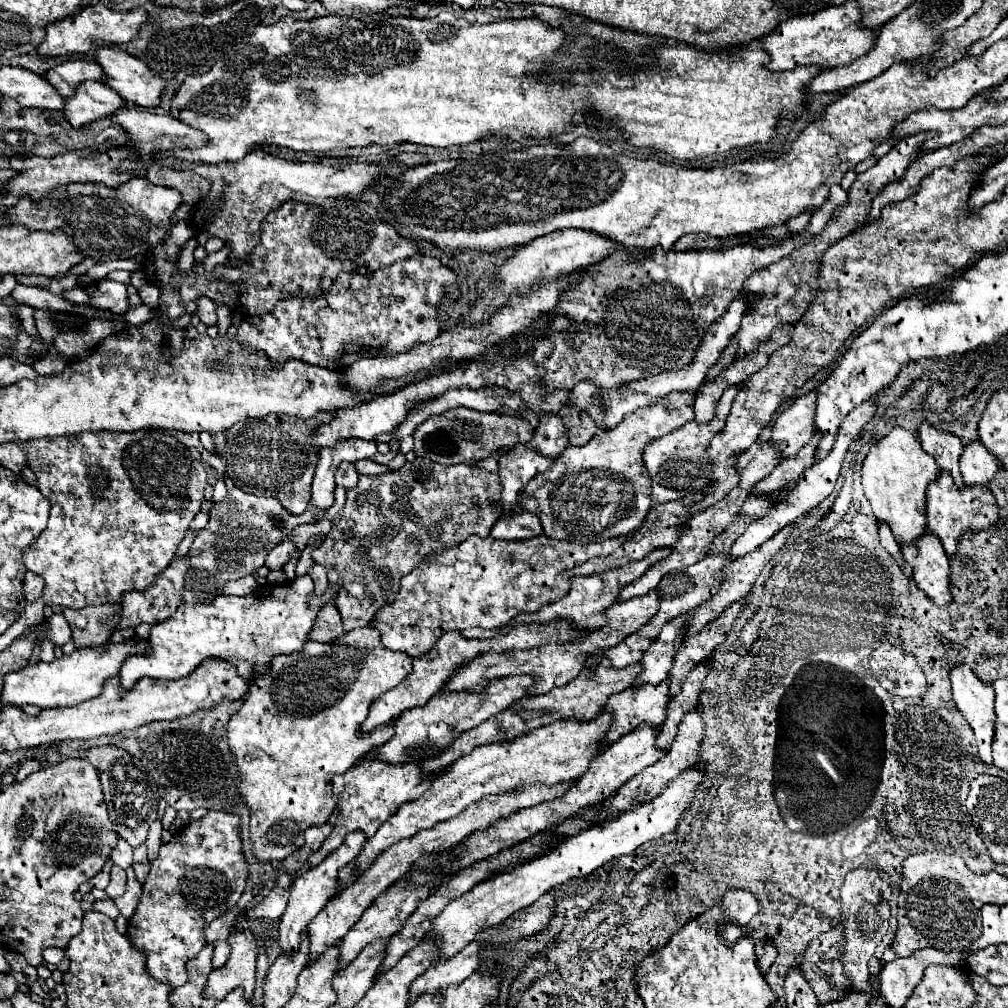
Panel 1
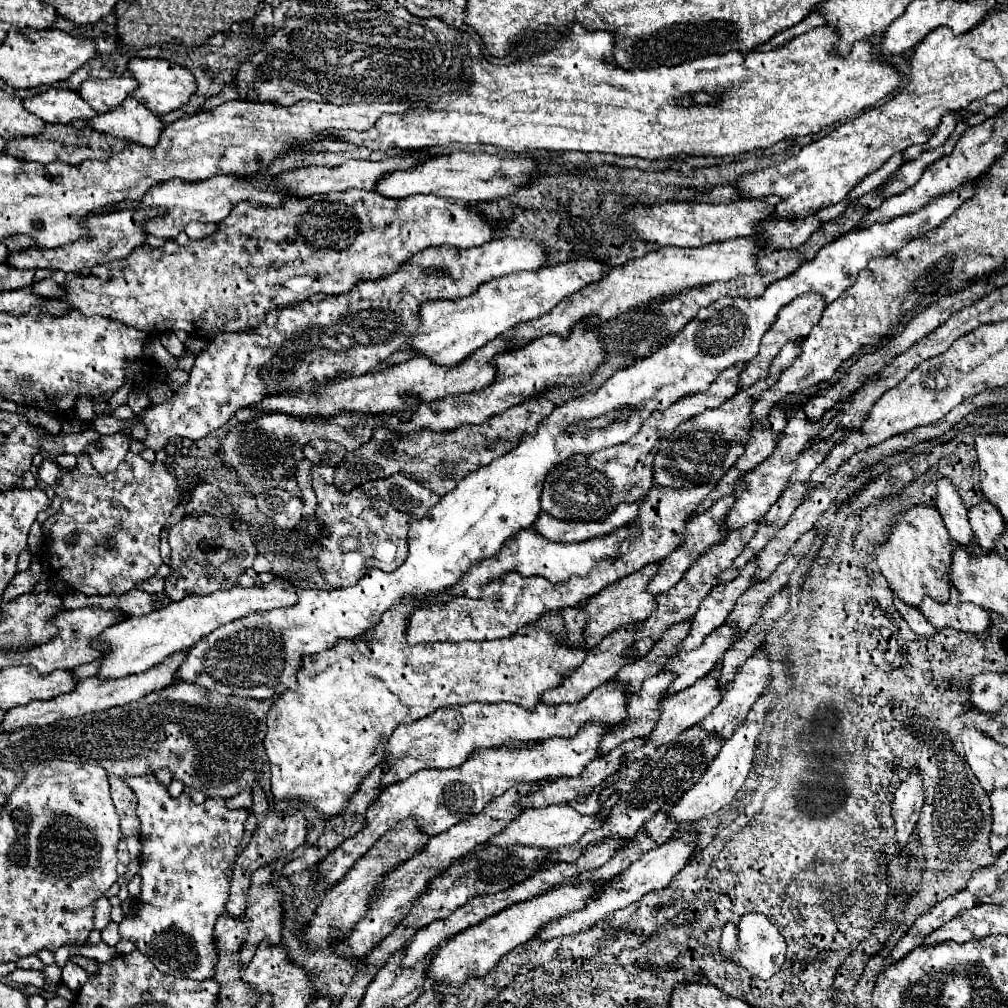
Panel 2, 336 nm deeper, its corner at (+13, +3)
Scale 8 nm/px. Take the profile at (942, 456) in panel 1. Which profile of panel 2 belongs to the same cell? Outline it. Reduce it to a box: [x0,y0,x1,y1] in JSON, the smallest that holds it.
[936,478,974,546]

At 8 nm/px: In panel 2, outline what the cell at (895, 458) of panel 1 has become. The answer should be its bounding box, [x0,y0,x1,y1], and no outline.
[874,504,952,606]

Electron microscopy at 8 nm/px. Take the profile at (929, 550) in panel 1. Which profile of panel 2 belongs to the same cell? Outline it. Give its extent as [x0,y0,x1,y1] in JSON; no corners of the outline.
[920,588,990,632]

